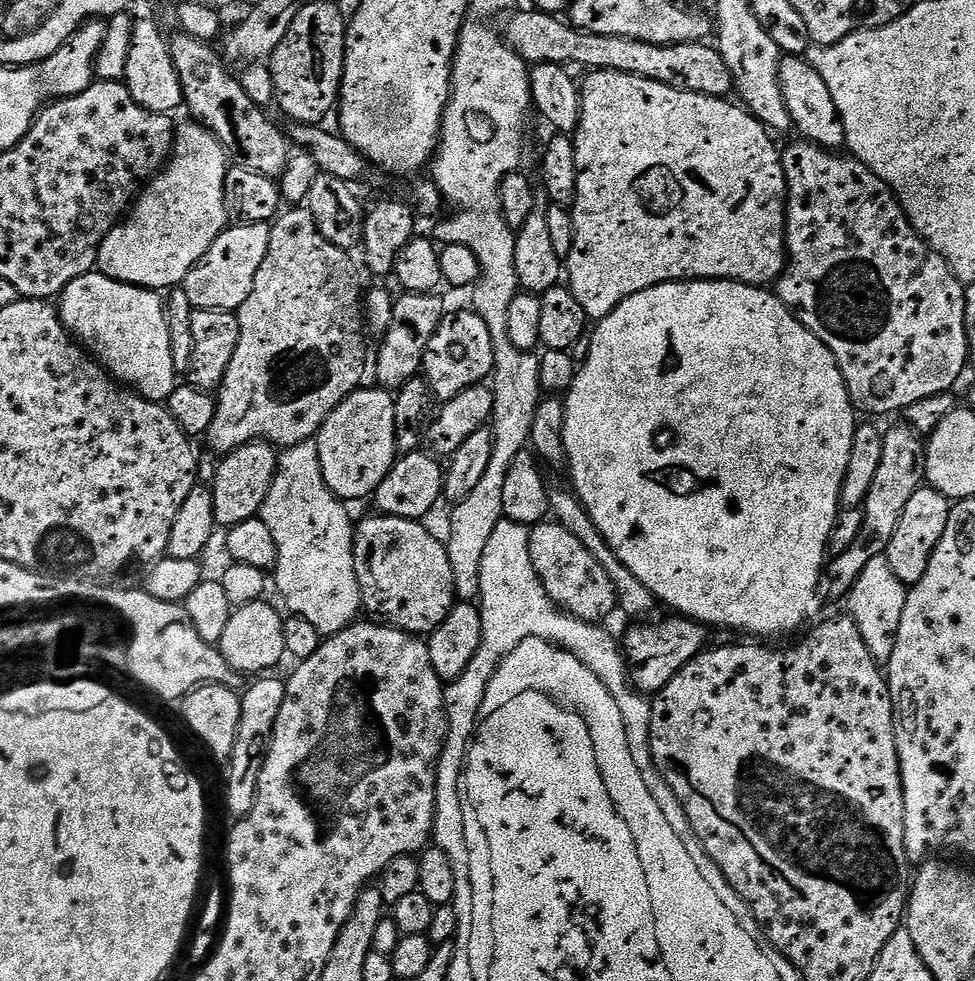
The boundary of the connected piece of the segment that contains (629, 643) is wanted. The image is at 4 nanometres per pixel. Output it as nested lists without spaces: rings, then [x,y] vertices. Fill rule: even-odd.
[[[679,614],[669,615],[669,620],[660,620],[657,624],[648,624],[652,622],[636,622],[632,629],[622,636],[622,651],[624,659],[628,665],[628,679],[633,688],[641,694],[658,694],[666,685],[676,677],[677,672],[681,672],[695,656],[705,651],[709,643],[709,629],[696,620],[689,620]]]

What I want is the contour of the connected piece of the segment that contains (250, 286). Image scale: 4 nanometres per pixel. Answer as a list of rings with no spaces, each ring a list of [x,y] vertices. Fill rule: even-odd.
[[[237,224],[229,226],[221,232],[220,237],[206,250],[206,254],[186,274],[182,285],[186,298],[190,298],[193,309],[222,310],[239,313],[240,307],[250,298],[254,290],[254,278],[258,278],[258,266],[262,266],[262,258],[266,258],[266,250],[270,246],[271,227],[268,224]]]

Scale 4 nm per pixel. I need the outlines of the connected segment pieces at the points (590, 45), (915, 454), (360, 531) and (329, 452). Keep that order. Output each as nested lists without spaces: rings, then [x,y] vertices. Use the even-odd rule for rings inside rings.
[[[513,11],[507,17],[508,25],[502,28],[502,35],[506,43],[529,65],[573,66],[572,64],[577,64],[578,67],[584,68],[583,70],[621,72],[703,96],[724,98],[729,95],[727,92],[733,91],[734,85],[730,70],[722,58],[719,47],[711,43],[651,44],[650,42],[638,42],[634,38],[590,34],[573,28],[571,23],[565,22],[559,15],[551,12],[520,11]]]
[[[911,427],[887,429],[882,442],[882,466],[874,474],[874,482],[870,485],[870,494],[866,494],[862,505],[864,510],[864,525],[854,546],[841,556],[829,559],[826,564],[826,575],[822,580],[822,588],[832,600],[843,601],[848,591],[858,582],[862,570],[867,564],[885,555],[890,546],[890,538],[894,538],[894,530],[898,530],[898,518],[902,518],[902,510],[906,510],[910,498],[919,488],[925,487],[928,471],[926,458],[928,449],[925,441]]]
[[[375,515],[355,525],[352,542],[363,611],[386,628],[427,637],[446,622],[458,602],[445,541],[427,532],[419,520]]]
[[[361,386],[344,399],[316,433],[318,458],[322,462],[322,478],[340,500],[364,500],[375,493],[377,486],[390,474],[398,459],[394,406],[396,397],[379,386]]]

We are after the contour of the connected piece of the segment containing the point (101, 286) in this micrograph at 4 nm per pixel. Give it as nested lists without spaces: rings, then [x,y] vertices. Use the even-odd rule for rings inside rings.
[[[93,270],[64,288],[58,297],[58,311],[65,328],[113,380],[145,400],[167,402],[178,387],[178,373],[174,370],[174,354],[170,354],[164,301],[159,291],[123,284]]]

